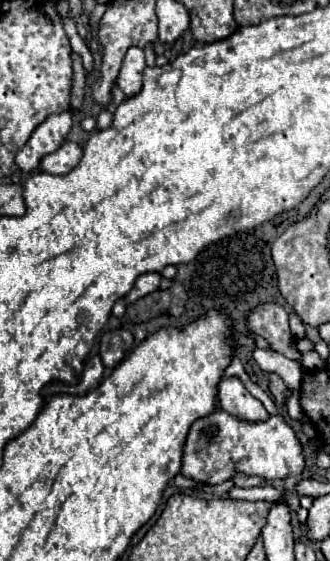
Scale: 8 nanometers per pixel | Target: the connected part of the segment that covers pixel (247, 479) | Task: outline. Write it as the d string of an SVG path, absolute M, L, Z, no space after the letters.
M235 474L233 478L235 486L241 486L241 488L249 488L249 486L261 486L263 480L259 476L243 476L243 474Z

